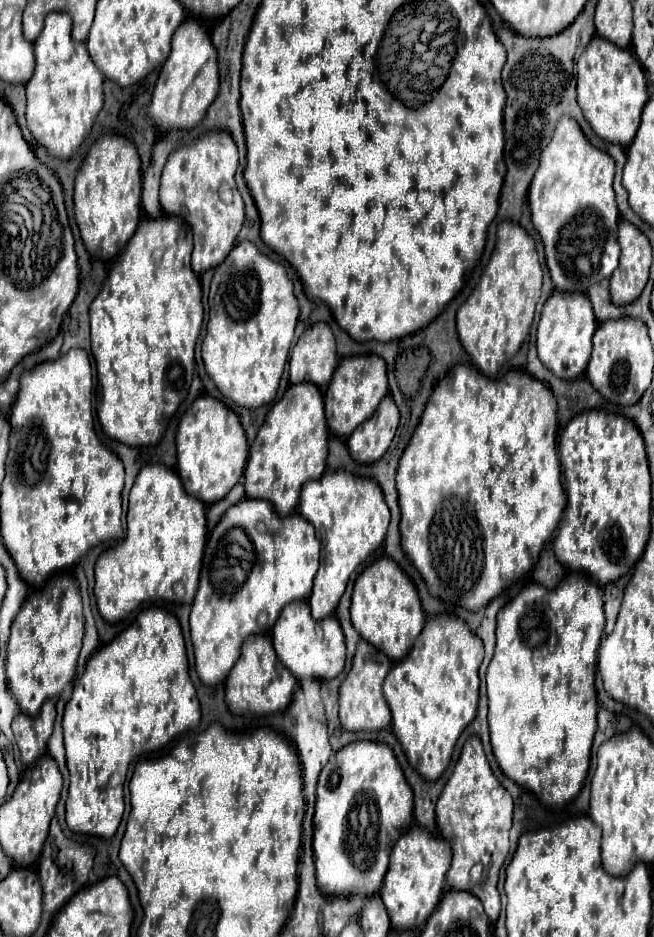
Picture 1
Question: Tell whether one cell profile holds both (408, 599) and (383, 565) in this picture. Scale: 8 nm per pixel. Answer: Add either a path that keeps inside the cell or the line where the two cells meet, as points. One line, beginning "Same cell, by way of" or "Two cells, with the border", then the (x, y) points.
Same cell, by way of (409, 594)

